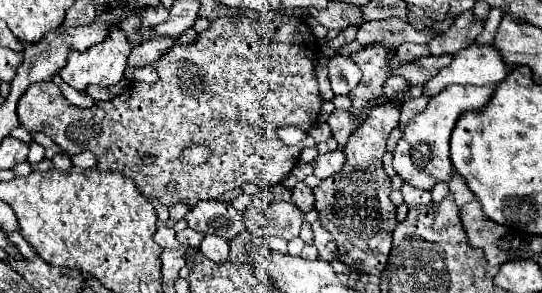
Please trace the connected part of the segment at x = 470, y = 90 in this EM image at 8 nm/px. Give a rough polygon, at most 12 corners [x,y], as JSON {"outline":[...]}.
{"outline":[[452,84],[432,96],[394,148],[416,188],[446,182],[450,134],[496,86]]}

